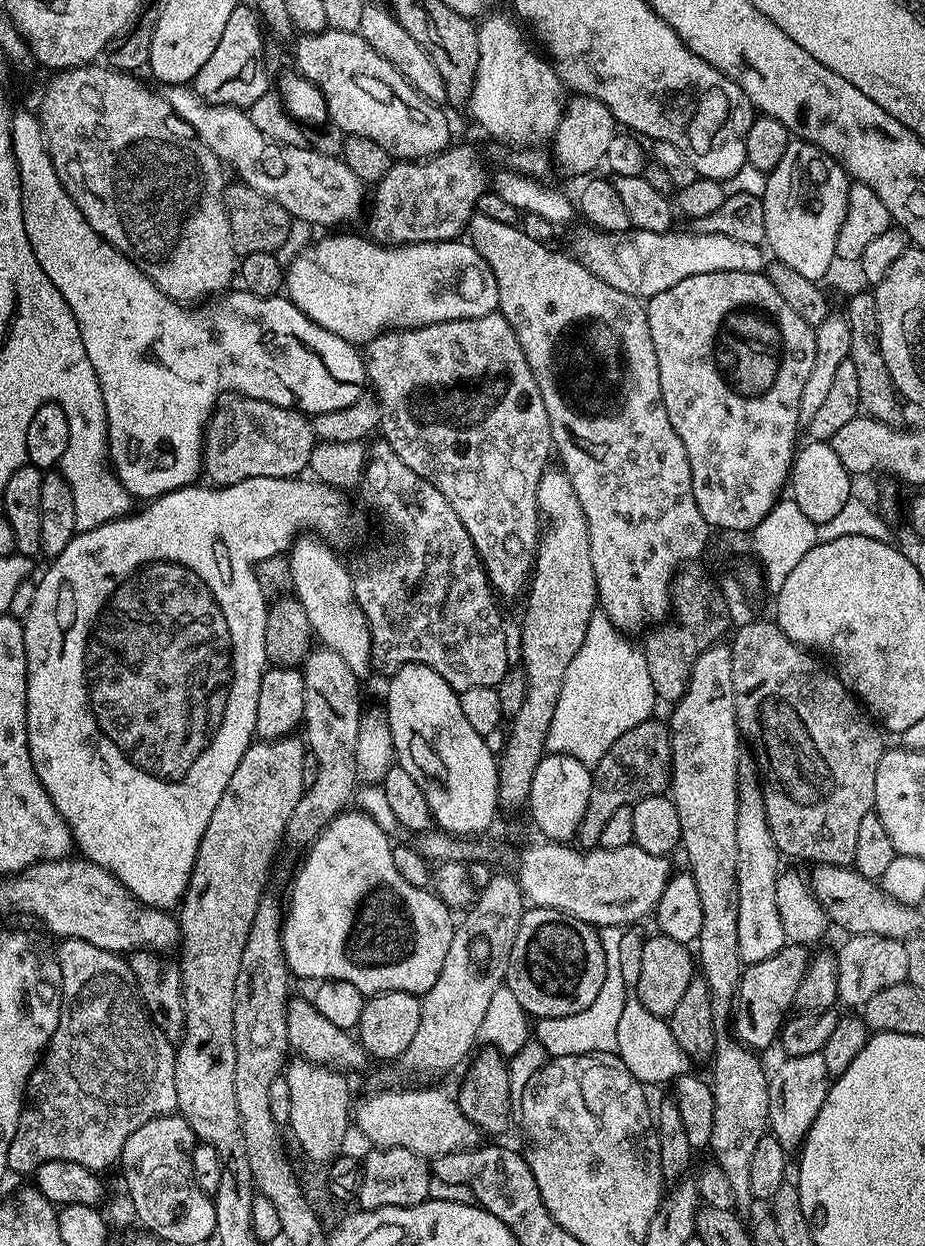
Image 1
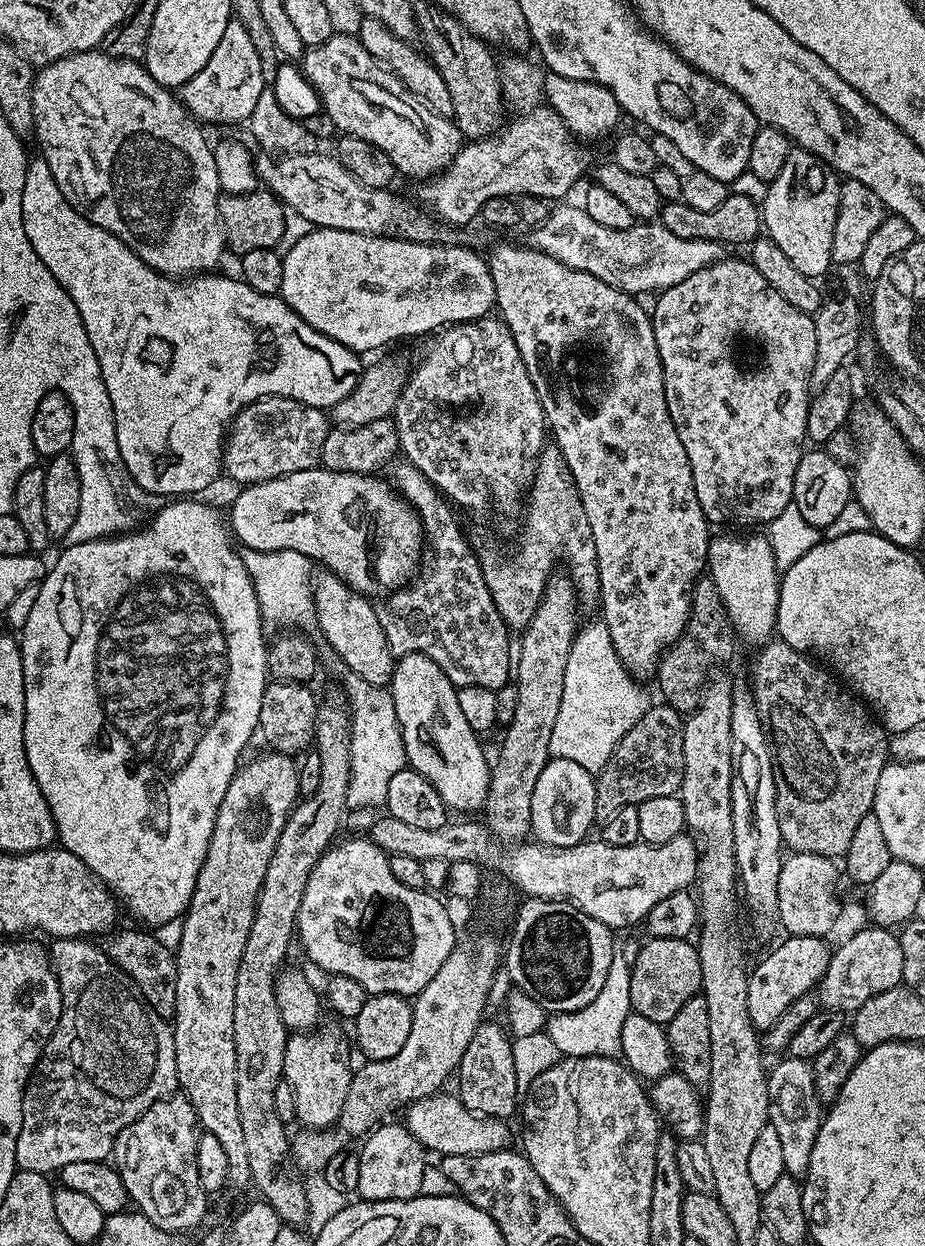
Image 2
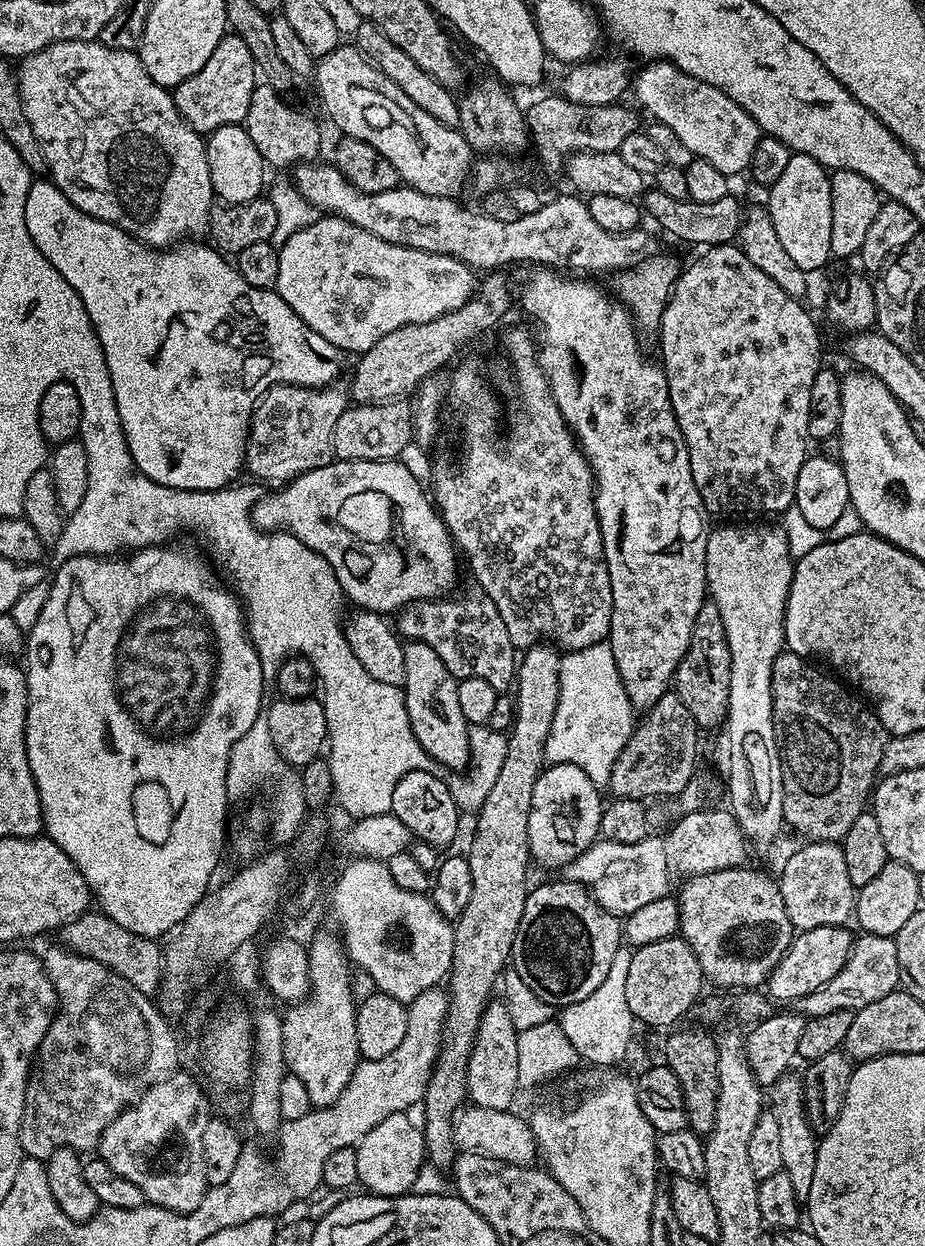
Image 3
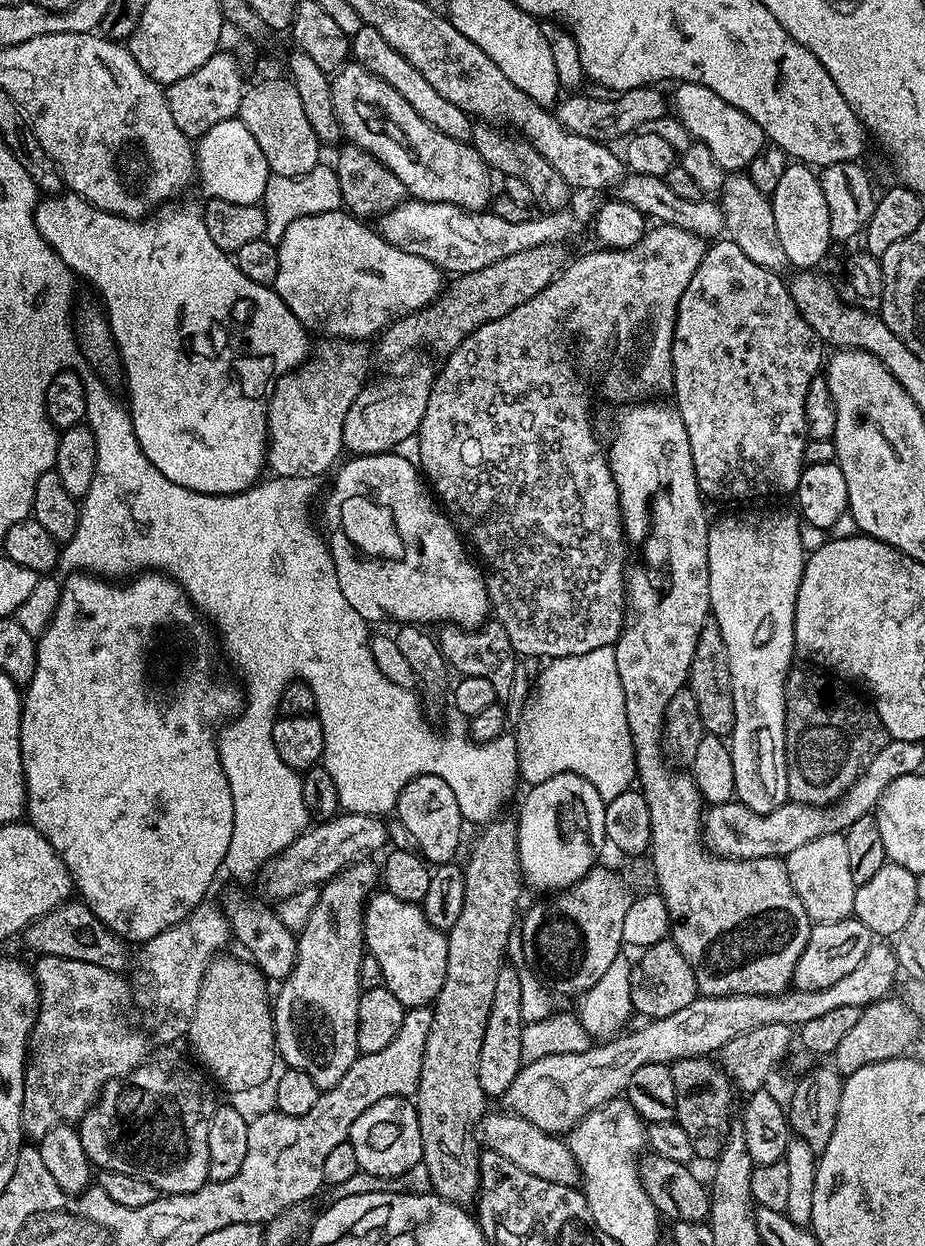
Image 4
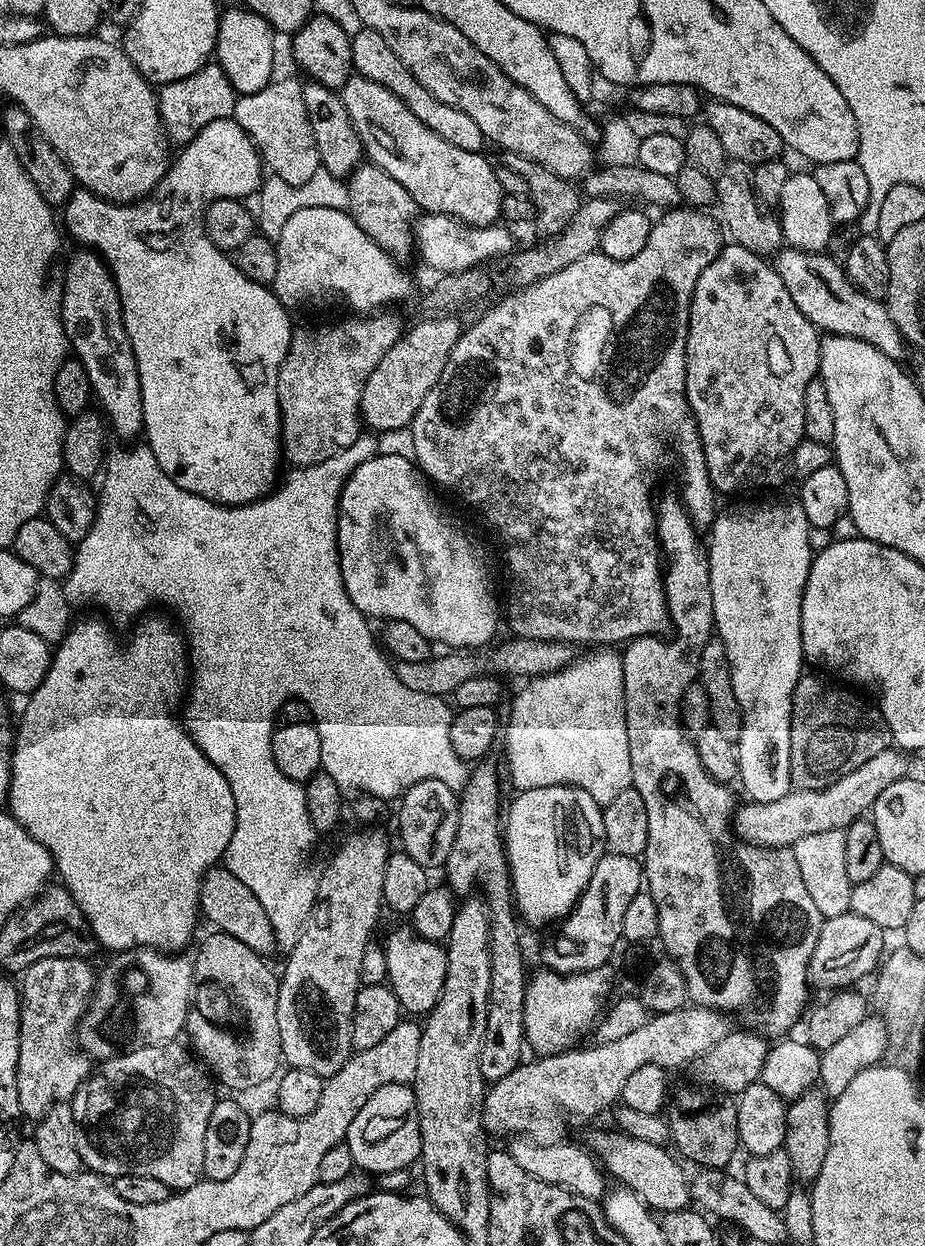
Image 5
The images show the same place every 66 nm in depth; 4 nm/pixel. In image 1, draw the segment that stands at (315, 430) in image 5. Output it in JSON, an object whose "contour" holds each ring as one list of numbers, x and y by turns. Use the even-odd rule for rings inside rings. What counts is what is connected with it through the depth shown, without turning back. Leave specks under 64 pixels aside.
{"contour":[[221,396,206,425,202,468,212,479,209,481,223,486,237,484,246,478,299,477,307,469,310,454,318,441,311,419,303,411,293,408,249,396]]}

